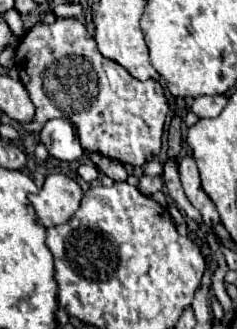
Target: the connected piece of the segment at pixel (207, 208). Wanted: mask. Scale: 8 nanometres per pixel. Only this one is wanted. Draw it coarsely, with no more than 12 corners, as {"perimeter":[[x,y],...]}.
{"perimeter":[[196,161],[178,163],[188,201],[210,227],[220,223],[216,205],[200,185]]}

